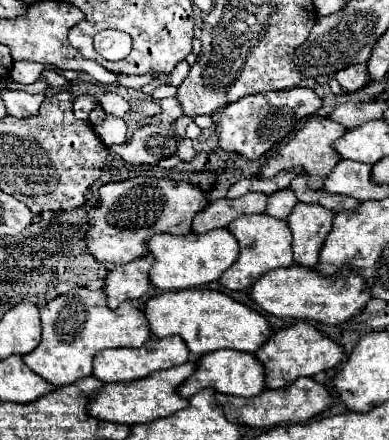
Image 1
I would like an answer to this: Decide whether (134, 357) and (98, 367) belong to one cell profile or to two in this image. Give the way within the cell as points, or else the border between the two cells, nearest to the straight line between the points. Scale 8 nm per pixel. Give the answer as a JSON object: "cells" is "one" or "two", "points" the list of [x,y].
{"cells":"one","points":[[114,357],[107,369]]}

